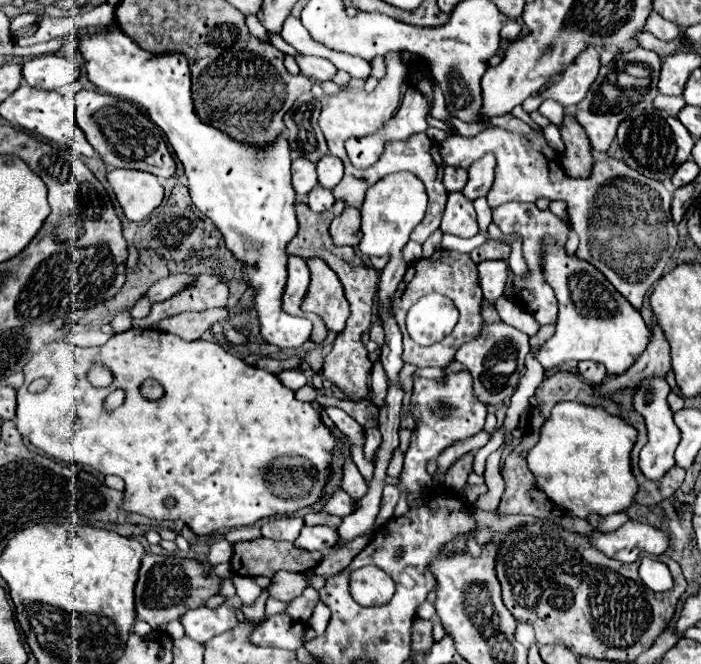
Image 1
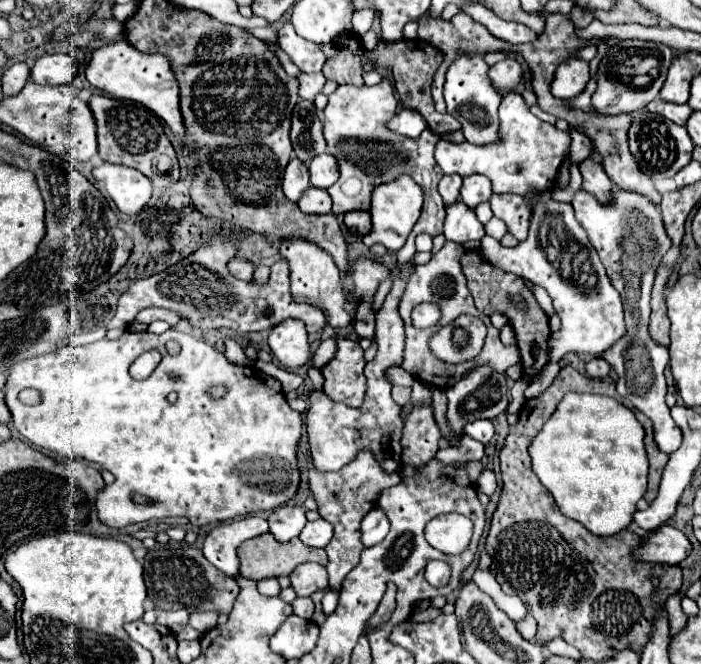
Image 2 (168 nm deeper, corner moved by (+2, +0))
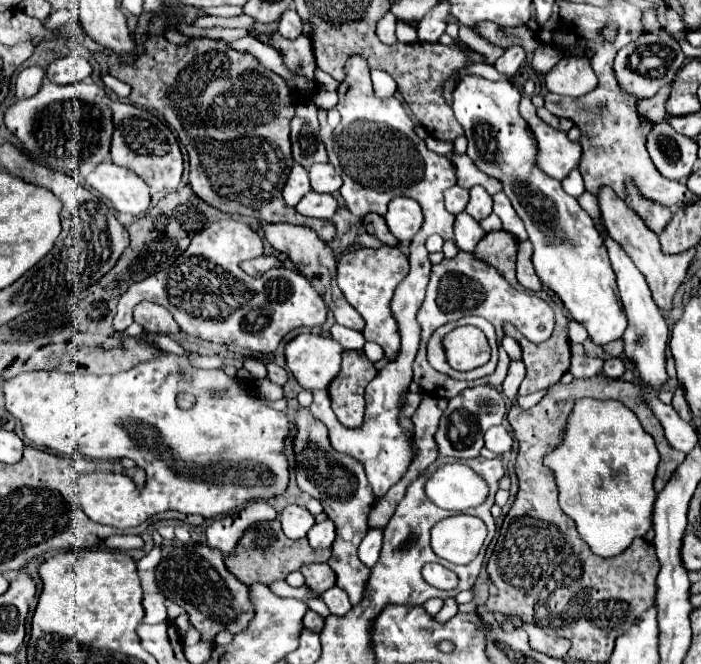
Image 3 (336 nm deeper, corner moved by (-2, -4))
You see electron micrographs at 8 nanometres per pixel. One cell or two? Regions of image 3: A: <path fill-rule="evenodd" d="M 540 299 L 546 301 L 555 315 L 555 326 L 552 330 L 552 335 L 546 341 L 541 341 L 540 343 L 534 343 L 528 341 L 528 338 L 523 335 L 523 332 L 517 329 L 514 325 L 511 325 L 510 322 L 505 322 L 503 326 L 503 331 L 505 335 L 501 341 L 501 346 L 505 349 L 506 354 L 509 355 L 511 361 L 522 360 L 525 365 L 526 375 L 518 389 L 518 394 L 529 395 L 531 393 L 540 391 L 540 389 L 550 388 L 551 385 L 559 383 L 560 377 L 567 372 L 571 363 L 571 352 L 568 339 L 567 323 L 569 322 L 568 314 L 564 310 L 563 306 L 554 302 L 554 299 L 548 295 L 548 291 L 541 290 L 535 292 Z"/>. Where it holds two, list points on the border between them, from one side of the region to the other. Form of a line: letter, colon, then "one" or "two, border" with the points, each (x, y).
A: two, border (505, 334), (511, 336), (519, 344), (521, 359)

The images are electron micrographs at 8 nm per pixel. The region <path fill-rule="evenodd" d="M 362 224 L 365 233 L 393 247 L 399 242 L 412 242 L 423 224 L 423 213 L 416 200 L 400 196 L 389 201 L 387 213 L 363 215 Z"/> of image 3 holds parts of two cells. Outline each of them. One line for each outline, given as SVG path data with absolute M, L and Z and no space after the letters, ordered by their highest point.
M410 197L391 199L383 217L388 230L400 243L412 242L412 238L423 224L420 204Z
M367 213L363 215L362 224L364 226L364 232L379 239L383 245L393 247L399 243L396 237L388 230L383 214Z

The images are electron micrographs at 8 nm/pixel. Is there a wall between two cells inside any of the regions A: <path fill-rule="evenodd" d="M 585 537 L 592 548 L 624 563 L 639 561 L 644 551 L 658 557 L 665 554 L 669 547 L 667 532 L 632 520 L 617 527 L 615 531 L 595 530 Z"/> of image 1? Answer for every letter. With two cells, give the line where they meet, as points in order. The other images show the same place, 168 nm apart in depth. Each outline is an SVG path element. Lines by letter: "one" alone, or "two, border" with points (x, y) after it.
A: one

